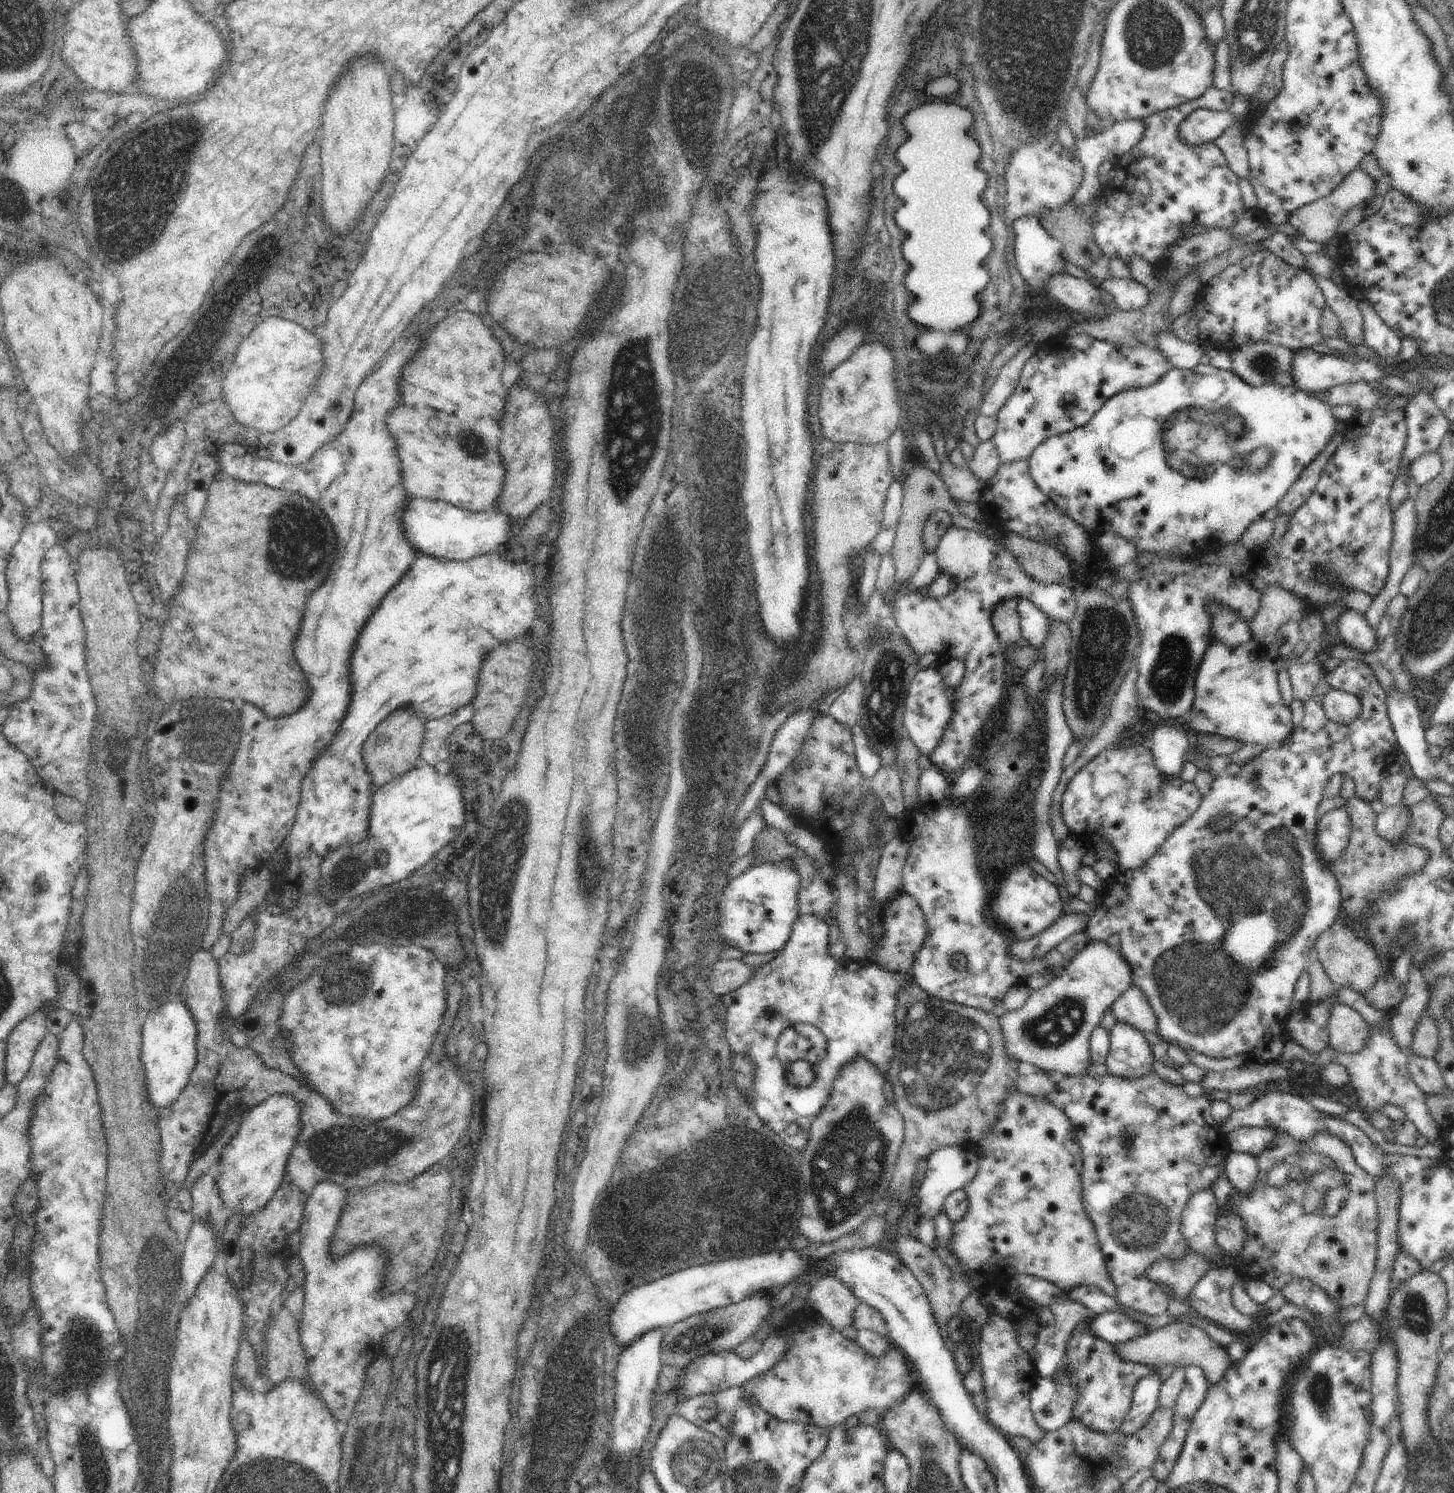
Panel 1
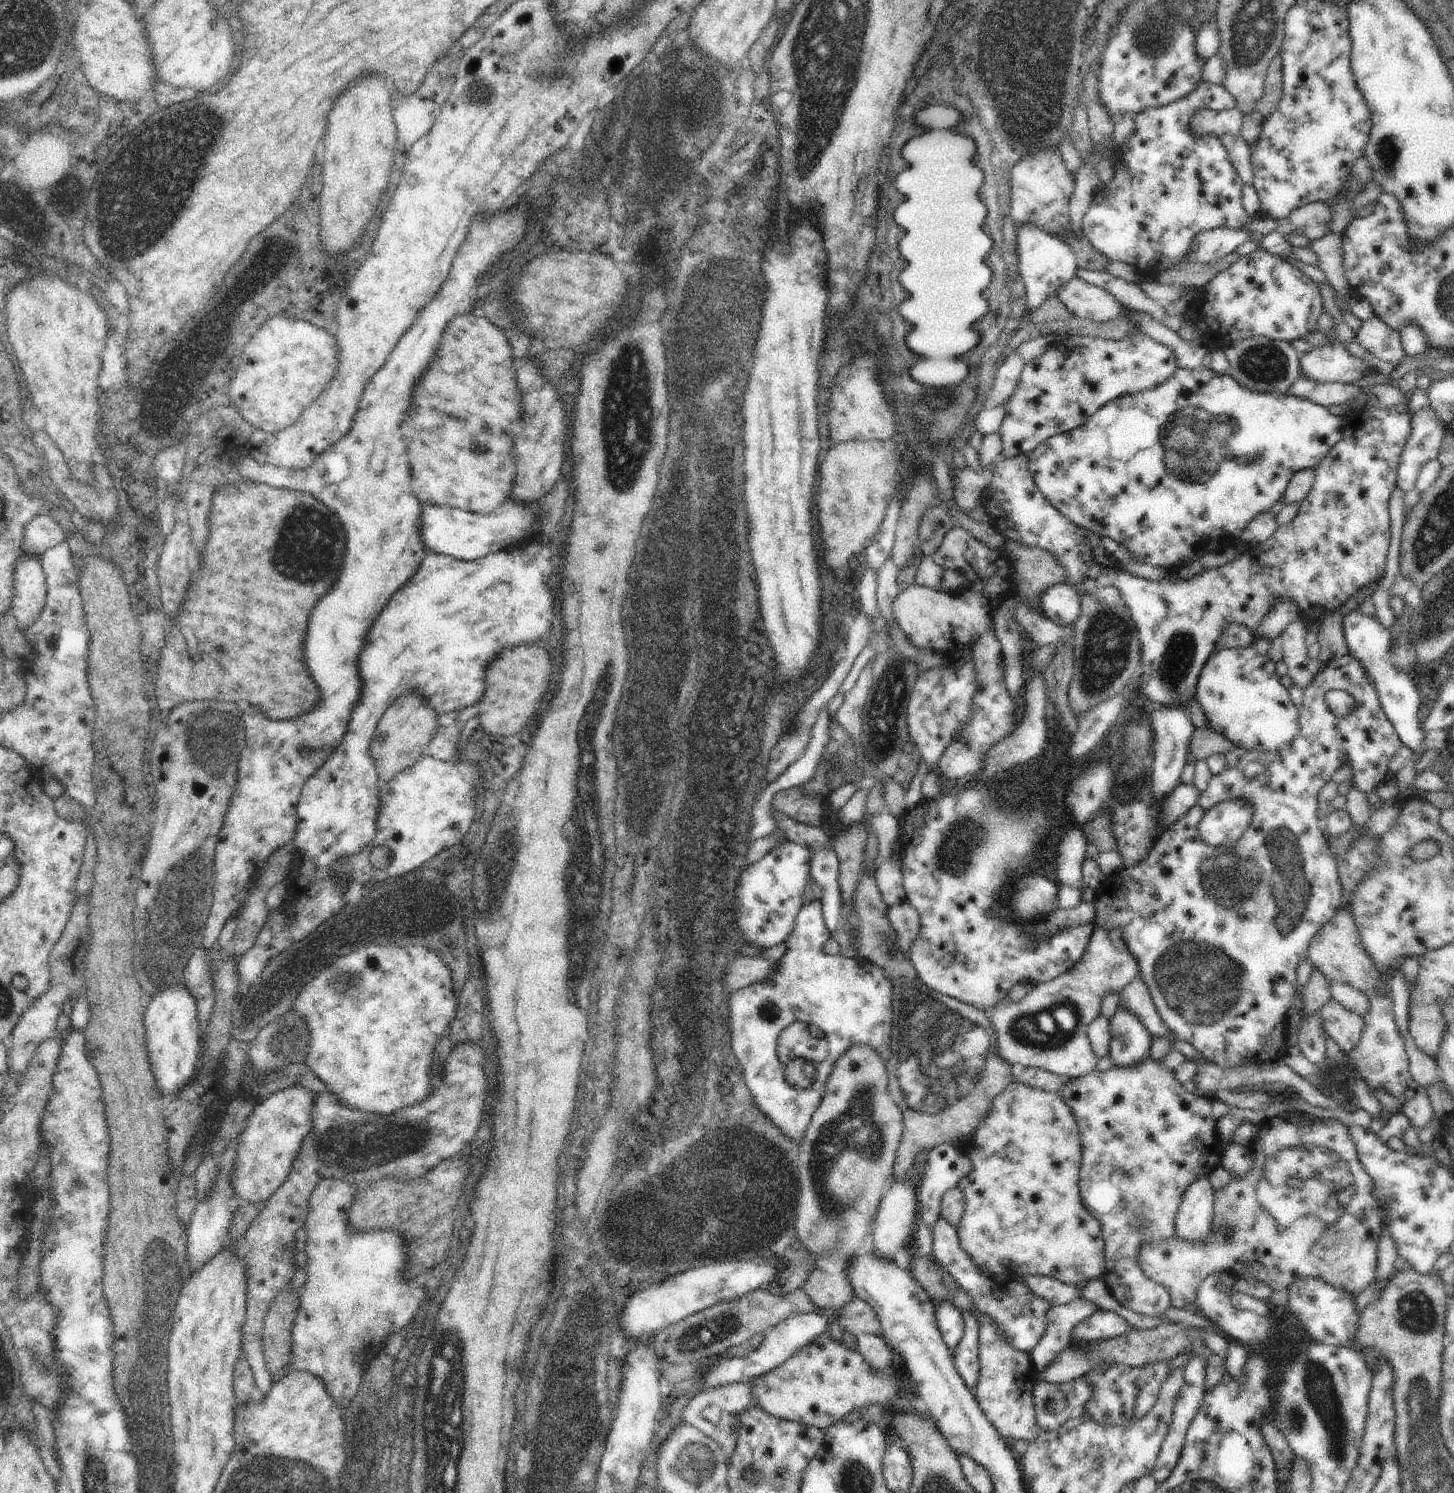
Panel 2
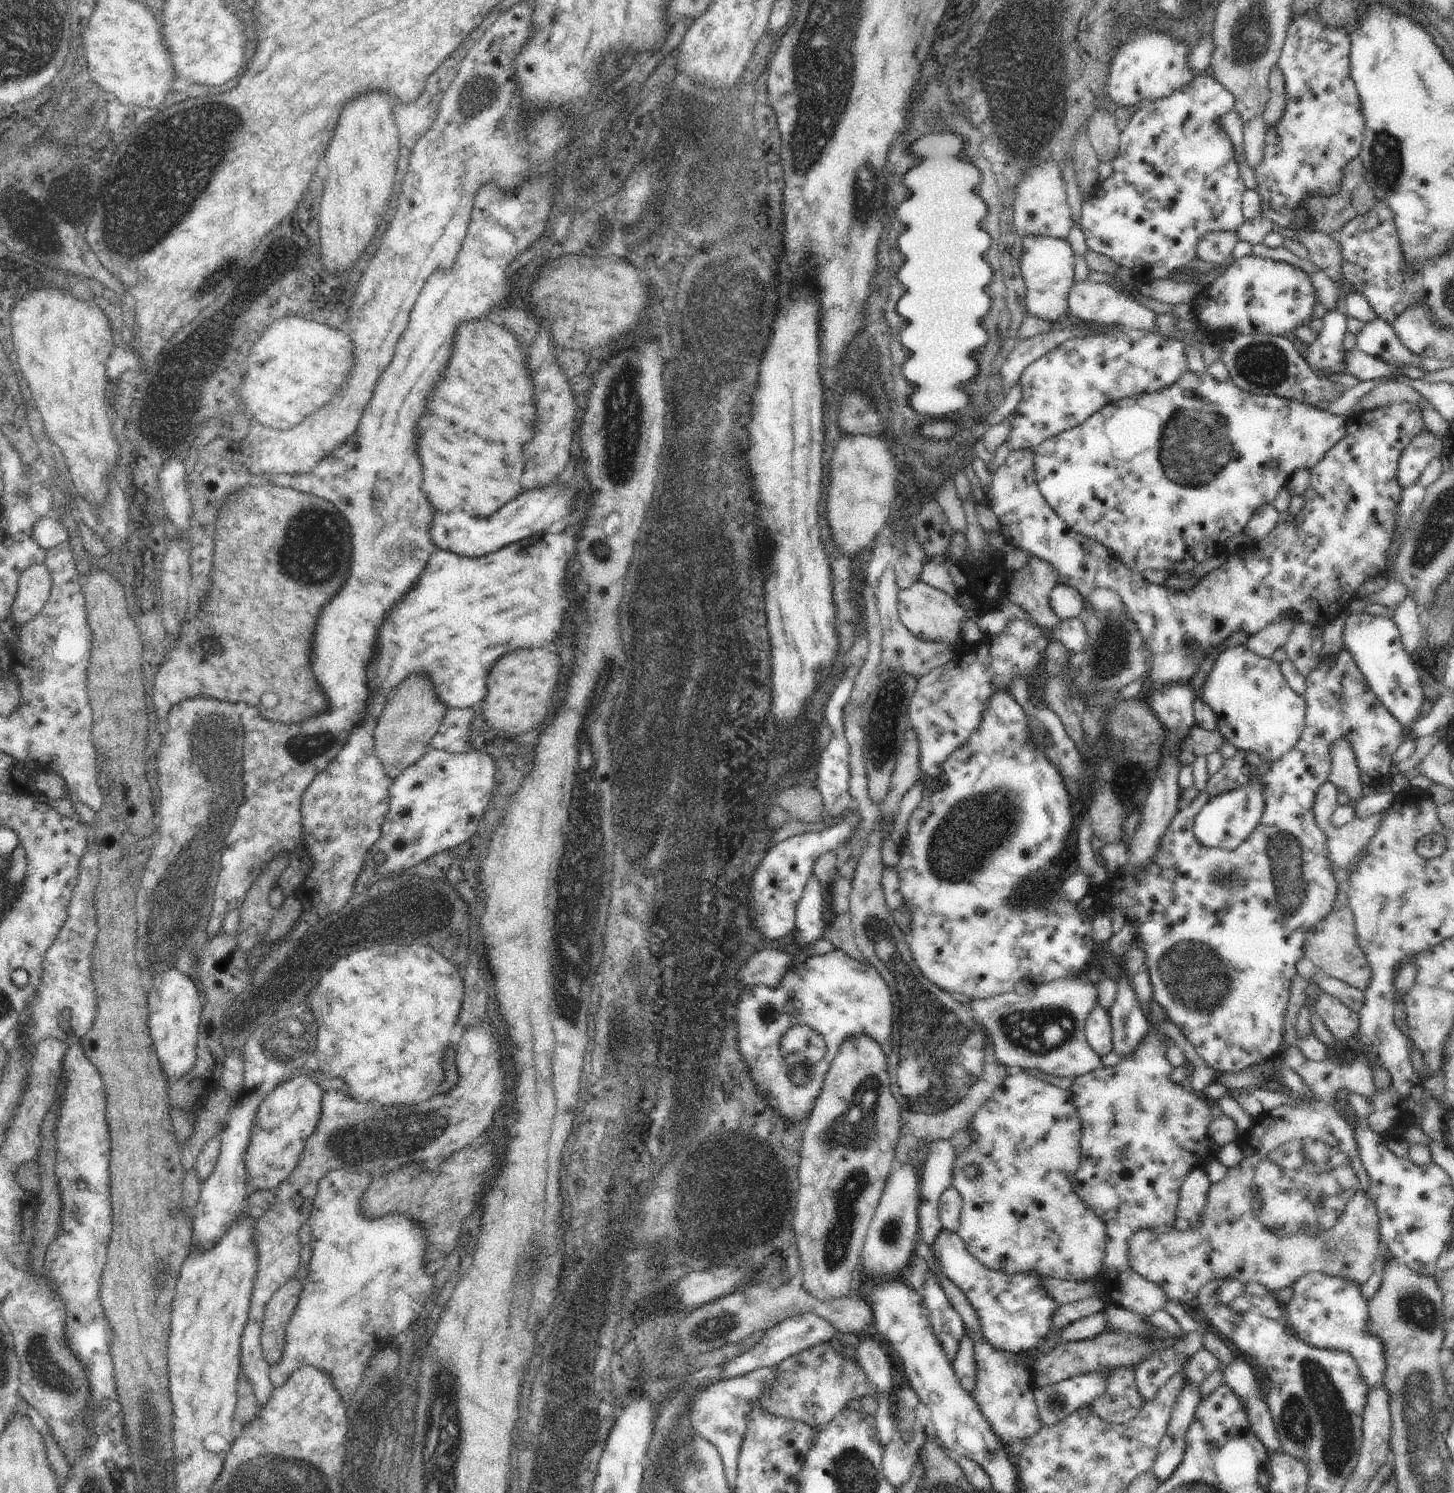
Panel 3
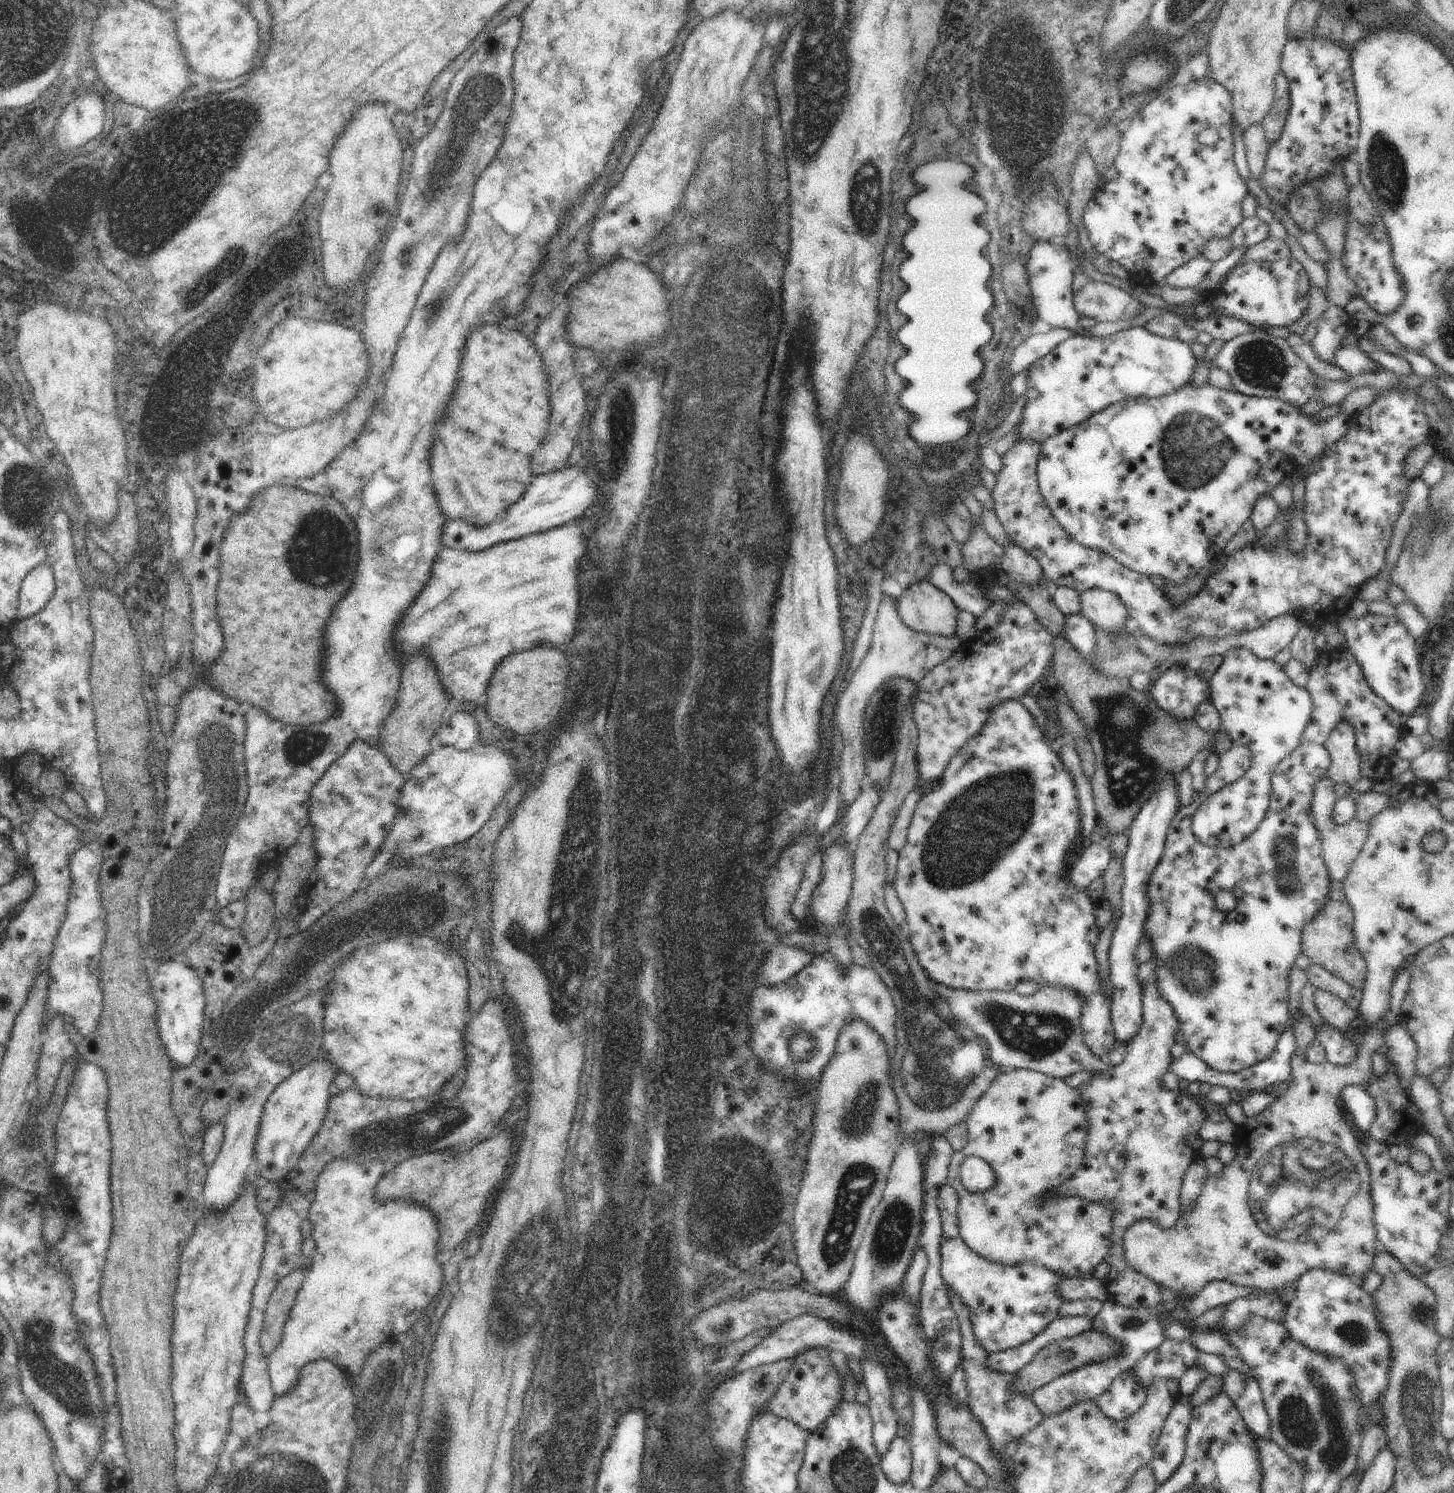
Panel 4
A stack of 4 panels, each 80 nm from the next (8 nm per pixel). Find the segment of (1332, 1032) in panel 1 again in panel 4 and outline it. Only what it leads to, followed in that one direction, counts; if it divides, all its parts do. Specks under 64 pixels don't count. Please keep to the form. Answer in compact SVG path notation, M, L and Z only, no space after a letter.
M1317 989L1314 993L1314 1004L1318 1013L1327 1024L1338 1028L1340 1032L1346 1033L1350 1023L1357 1017L1360 1017L1358 1010L1350 1010L1340 998L1326 992L1326 990Z

